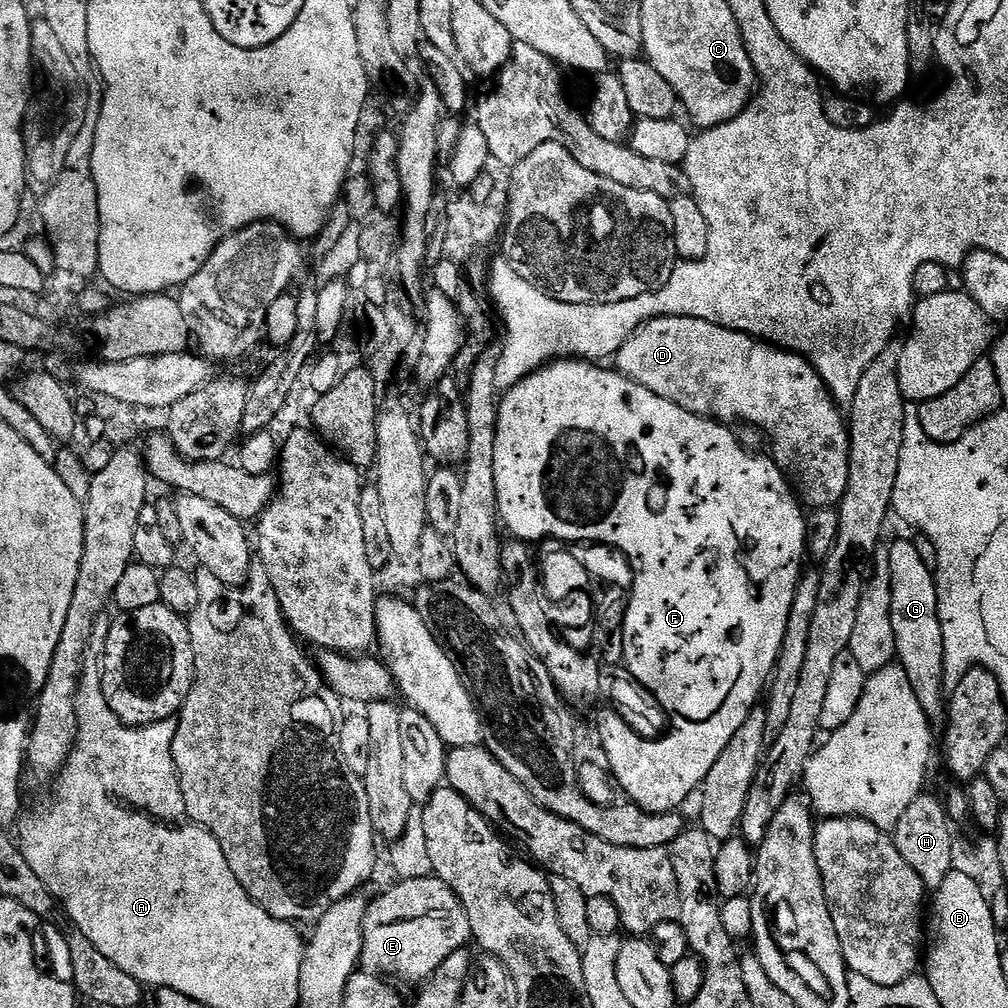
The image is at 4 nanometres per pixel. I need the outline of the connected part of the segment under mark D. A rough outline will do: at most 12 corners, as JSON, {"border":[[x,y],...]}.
{"border":[[705,320],[625,338],[622,375],[745,420],[809,509],[850,478],[841,405],[804,357]]}

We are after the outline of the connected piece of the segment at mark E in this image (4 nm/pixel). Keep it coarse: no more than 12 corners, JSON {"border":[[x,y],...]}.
{"border":[[432,876],[368,905],[363,971],[420,986],[471,940]]}

